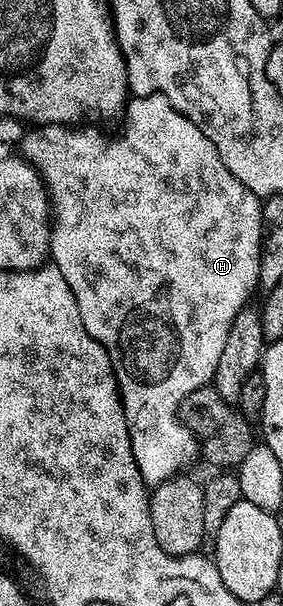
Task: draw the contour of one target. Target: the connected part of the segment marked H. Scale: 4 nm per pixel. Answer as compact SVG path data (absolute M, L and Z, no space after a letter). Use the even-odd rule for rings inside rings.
M151 94L150 96L142 96L141 98L129 97L123 111L124 127L121 128L120 134L116 134L111 138L108 134L96 130L95 125L81 124L74 126L59 126L58 124L50 124L42 126L33 125L31 129L25 133L21 139L18 150L23 158L28 161L44 180L44 187L48 190L48 200L50 203L50 217L52 219L52 249L50 251L51 261L60 269L62 276L66 276L66 284L70 284L70 292L74 292L74 300L78 300L78 312L82 312L82 324L86 324L86 332L90 332L90 336L94 336L94 340L98 340L98 344L102 344L102 348L106 348L106 352L112 361L112 367L116 373L116 383L120 389L120 403L124 405L124 415L126 416L126 424L128 425L128 435L130 436L130 444L132 445L132 455L138 464L138 472L142 476L145 486L149 488L156 487L164 481L168 481L176 475L183 475L188 470L187 466L192 466L201 457L200 444L190 432L190 428L182 421L180 417L180 406L186 400L186 396L190 396L190 392L194 392L198 388L209 385L215 376L215 368L218 367L218 360L221 357L222 348L225 347L226 336L230 336L230 328L234 324L234 316L238 316L238 312L243 306L249 305L252 293L257 293L258 283L260 281L260 251L262 249L262 235L264 229L264 215L262 213L261 199L257 198L254 192L250 192L250 188L246 188L246 184L242 184L242 180L238 180L238 176L234 176L234 172L230 172L230 168L226 168L226 164L222 164L222 156L218 156L218 148L214 148L214 144L208 139L201 130L195 126L190 120L186 120L186 116L182 116L182 112L178 112L171 104L170 100L166 100L166 96L161 94Z

